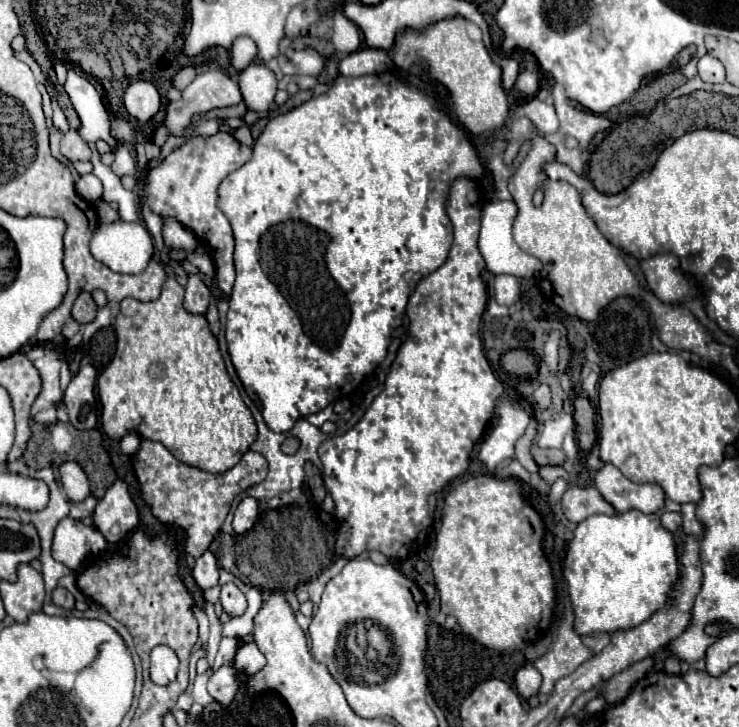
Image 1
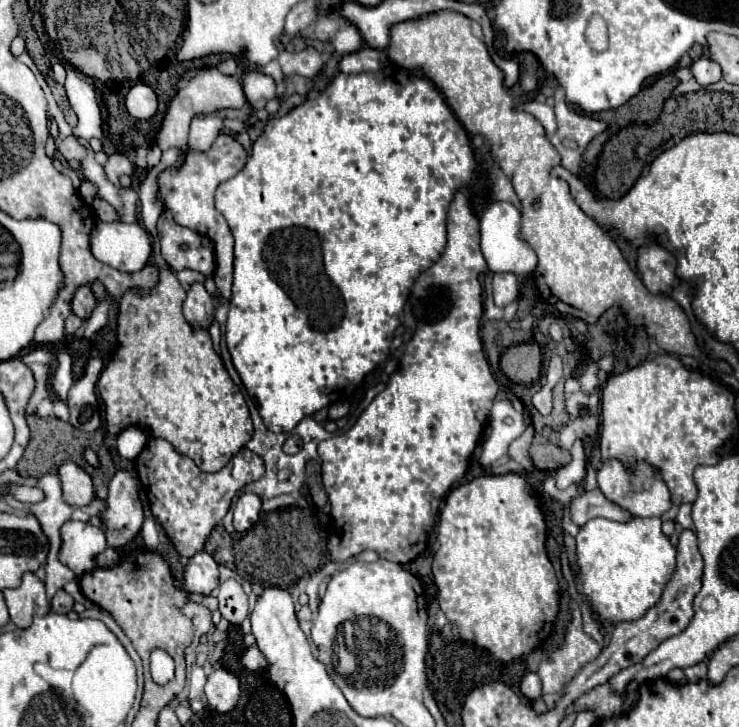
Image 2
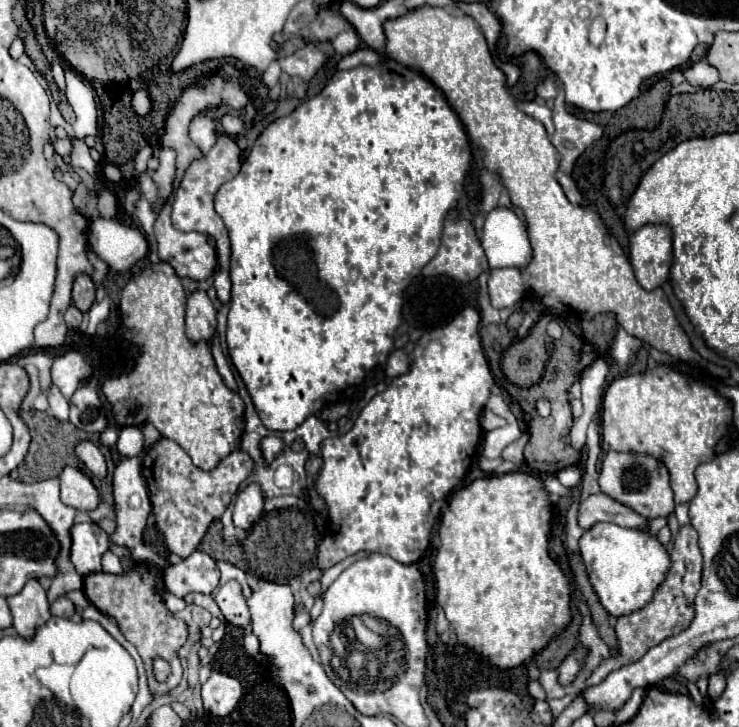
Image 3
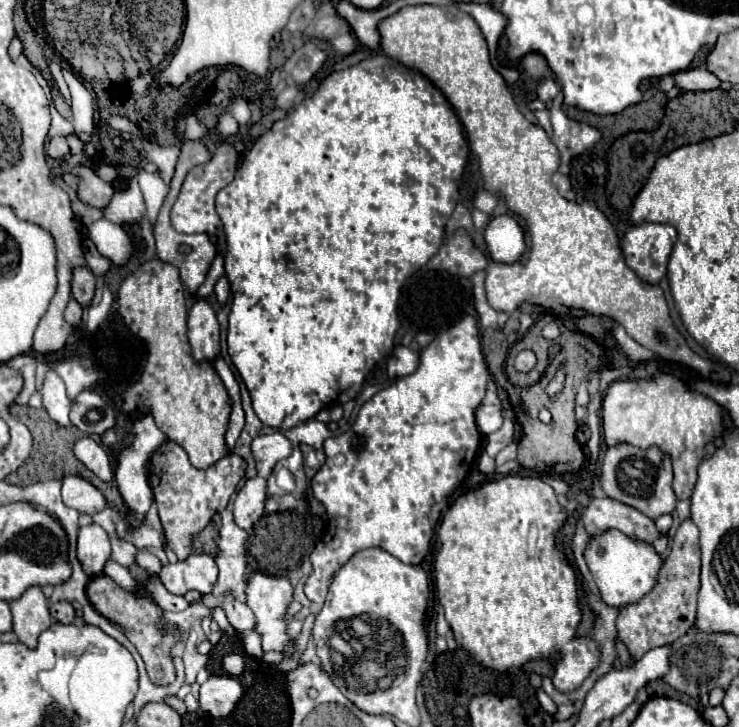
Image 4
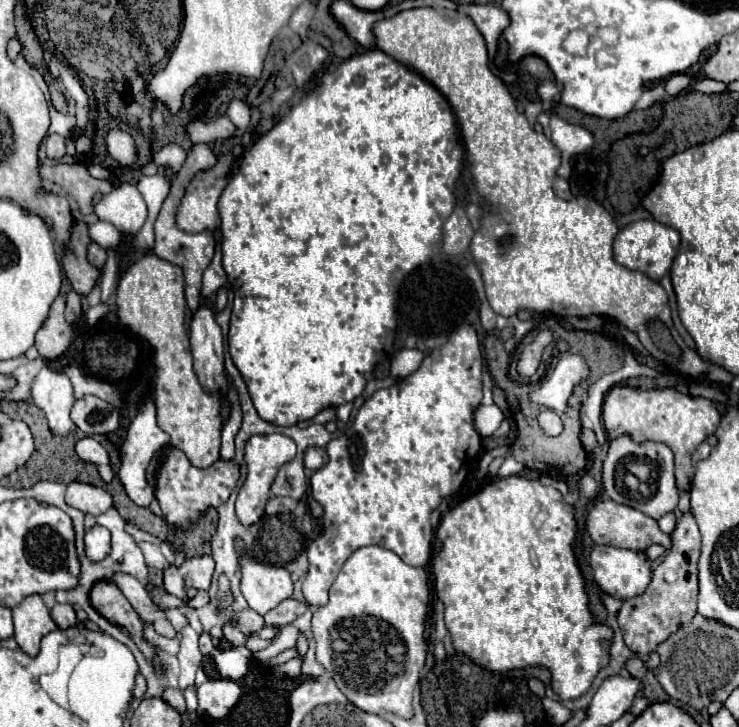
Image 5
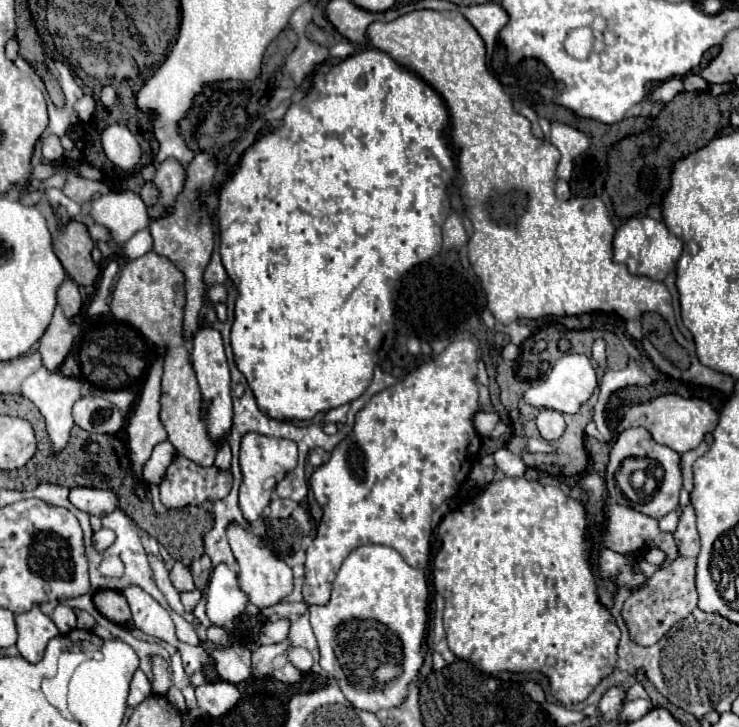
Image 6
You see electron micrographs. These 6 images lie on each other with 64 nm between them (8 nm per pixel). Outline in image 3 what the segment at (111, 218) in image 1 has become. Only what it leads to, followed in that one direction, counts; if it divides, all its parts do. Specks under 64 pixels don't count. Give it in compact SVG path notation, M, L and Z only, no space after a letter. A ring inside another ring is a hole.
M112 192L98 196L98 212L102 218L116 218L116 196Z

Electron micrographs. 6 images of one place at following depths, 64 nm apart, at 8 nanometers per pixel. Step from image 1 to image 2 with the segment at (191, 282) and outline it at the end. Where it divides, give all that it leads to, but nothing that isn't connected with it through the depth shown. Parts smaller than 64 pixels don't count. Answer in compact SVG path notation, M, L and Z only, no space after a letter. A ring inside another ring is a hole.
M194 282L188 290L188 296L184 300L184 316L190 324L202 328L208 328L214 318L212 296L206 292L206 288L200 282Z

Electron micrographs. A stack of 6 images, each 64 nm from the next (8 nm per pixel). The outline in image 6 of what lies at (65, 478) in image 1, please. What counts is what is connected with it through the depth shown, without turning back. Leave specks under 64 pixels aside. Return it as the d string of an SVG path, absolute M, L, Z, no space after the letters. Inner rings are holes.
M76 486L76 488L70 488L68 498L78 510L84 510L84 512L94 514L94 516L104 516L104 514L118 508L118 498L112 490Z

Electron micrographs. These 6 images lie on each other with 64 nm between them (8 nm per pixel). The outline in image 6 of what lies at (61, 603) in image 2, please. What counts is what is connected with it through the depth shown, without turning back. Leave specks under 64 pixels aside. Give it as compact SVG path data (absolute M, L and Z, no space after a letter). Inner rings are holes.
M58 604L58 606L54 608L54 612L52 612L52 620L54 620L54 624L58 626L60 634L66 634L66 632L70 632L72 628L76 628L76 614L74 614L74 610L72 610L70 606Z

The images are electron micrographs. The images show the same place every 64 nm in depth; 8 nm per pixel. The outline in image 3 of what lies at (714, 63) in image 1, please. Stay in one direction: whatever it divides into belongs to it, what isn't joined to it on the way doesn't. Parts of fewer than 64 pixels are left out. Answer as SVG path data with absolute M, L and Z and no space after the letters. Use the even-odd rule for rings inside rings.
M700 60L700 62L692 64L690 68L686 68L684 76L692 86L698 86L698 88L710 88L712 84L716 84L720 80L716 68L712 68L706 60Z

